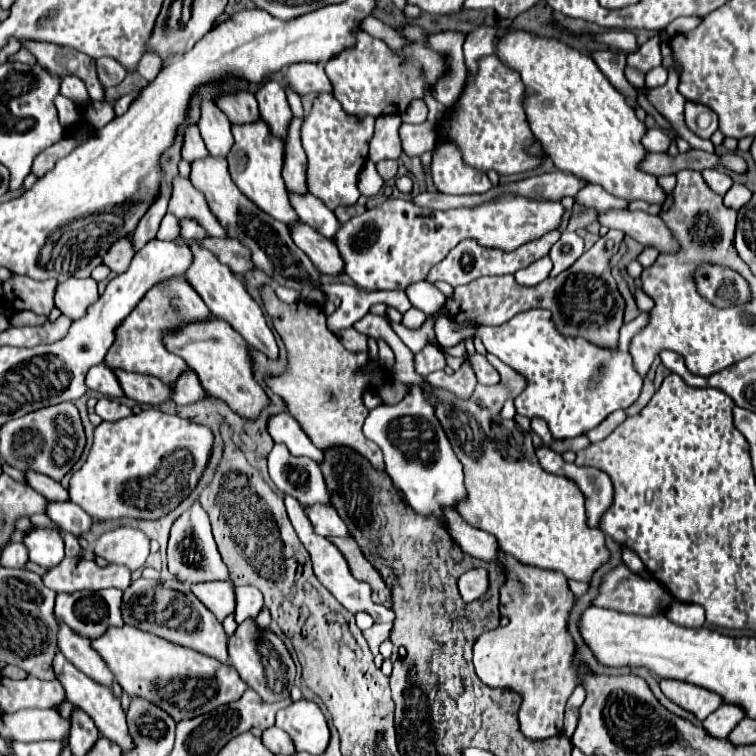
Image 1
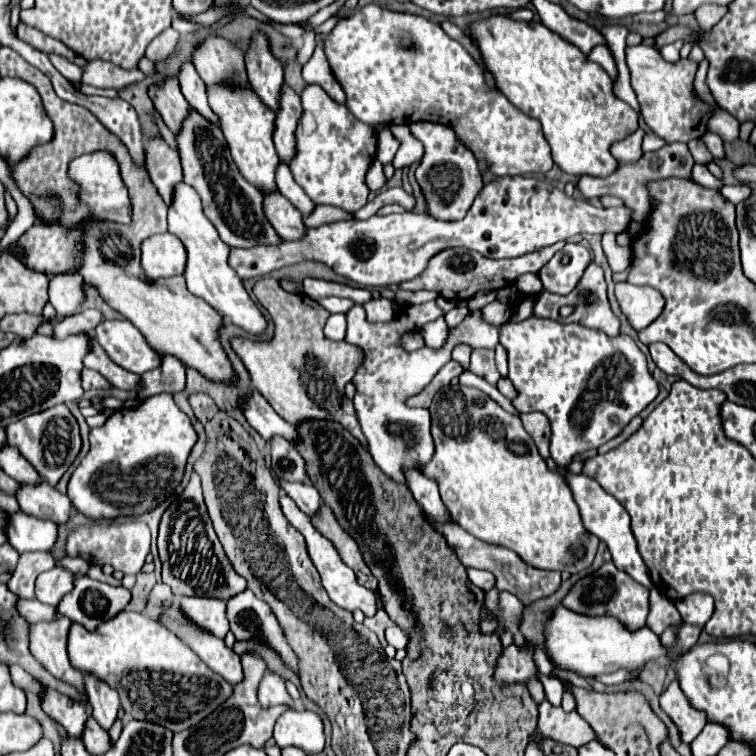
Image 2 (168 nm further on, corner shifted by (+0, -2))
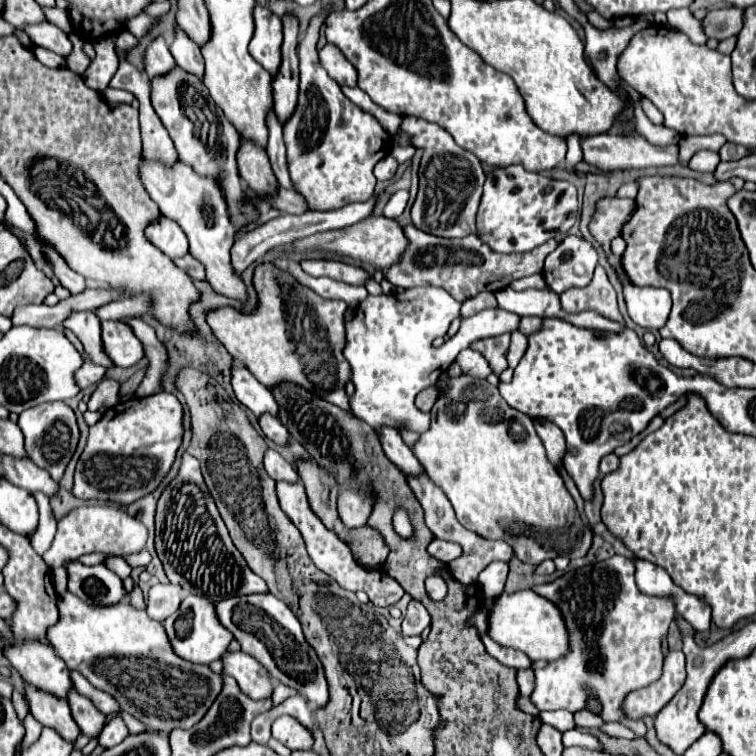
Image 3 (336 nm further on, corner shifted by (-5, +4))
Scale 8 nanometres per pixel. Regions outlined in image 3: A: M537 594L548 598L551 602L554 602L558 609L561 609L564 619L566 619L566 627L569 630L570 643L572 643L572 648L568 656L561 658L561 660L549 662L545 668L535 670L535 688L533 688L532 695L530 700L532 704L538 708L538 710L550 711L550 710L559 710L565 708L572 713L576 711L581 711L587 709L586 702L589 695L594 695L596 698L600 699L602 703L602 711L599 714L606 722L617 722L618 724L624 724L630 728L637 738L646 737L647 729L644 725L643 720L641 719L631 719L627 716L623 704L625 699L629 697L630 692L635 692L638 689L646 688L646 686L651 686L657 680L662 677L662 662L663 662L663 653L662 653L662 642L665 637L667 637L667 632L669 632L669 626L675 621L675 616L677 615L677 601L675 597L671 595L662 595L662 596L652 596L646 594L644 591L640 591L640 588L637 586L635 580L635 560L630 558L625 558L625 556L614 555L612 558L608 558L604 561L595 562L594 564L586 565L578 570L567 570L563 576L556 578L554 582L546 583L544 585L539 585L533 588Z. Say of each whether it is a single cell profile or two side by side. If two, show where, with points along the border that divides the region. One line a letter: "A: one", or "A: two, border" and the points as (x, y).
A: one

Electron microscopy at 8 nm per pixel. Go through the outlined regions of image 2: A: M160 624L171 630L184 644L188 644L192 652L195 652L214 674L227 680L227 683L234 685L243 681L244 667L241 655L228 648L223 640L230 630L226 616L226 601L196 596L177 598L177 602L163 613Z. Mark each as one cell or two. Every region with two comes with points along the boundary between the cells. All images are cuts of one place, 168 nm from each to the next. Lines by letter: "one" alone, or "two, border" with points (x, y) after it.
A: two, border (177, 602), (177, 607), (189, 620), (222, 639)

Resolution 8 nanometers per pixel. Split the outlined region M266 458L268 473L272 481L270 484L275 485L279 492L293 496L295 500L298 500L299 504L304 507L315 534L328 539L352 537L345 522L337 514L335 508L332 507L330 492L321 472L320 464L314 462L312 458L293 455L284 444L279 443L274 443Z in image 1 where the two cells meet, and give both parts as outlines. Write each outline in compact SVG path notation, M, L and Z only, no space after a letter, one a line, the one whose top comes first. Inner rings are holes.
M274 443L266 457L272 485L279 492L293 496L303 507L332 507L332 500L320 464L312 458L298 457L284 444Z
M315 505L304 507L315 534L325 538L350 538L352 534L334 507Z

